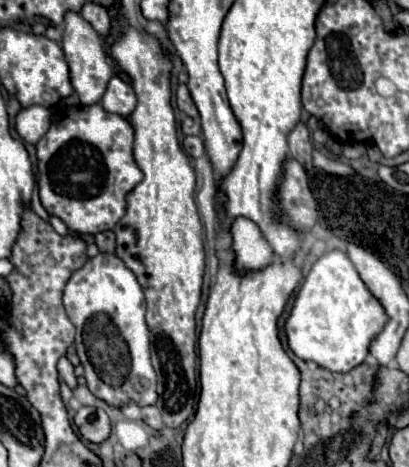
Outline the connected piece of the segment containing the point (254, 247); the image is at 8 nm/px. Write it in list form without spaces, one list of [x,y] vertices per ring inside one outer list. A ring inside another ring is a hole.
[[[234,218],[230,224],[230,236],[234,250],[234,274],[260,272],[272,262],[280,262],[272,246],[266,242],[260,226],[256,226],[256,222],[252,222],[250,218]]]

